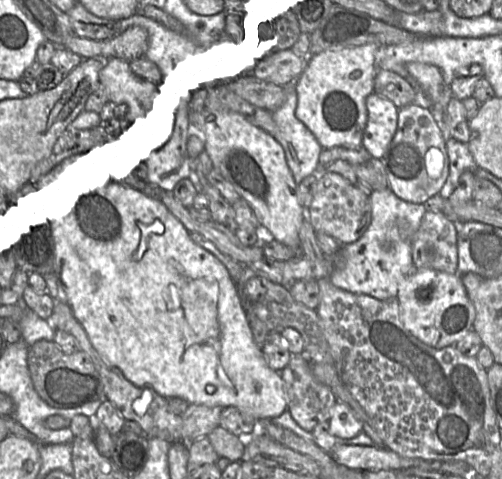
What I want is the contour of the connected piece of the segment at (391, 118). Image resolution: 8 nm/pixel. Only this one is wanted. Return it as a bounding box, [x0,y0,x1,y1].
[362,91,398,159]

